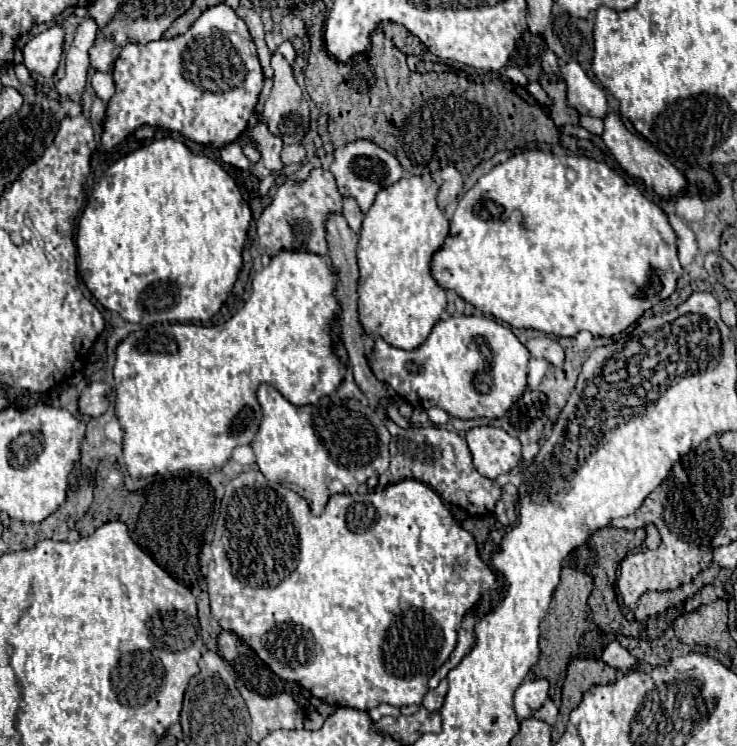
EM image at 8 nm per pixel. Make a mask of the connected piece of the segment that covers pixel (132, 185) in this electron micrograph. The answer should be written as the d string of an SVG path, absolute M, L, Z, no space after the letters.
M158 139L112 163L96 183L78 223L78 271L90 293L124 321L186 323L216 315L242 267L250 207L220 163L192 153L178 139Z

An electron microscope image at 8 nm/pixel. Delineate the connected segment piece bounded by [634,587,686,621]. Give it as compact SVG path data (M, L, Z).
M680 587L674 591L648 591L636 603L636 621L646 621L650 615L664 613L682 601L686 601L686 593Z

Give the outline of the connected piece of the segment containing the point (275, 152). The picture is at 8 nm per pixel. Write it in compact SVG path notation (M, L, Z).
M264 123L252 127L246 135L246 141L248 139L254 139L260 147L260 155L262 155L262 161L264 165L270 169L270 171L282 171L284 169L284 163L280 161L280 151L282 151L282 139L272 135L268 131L268 127Z

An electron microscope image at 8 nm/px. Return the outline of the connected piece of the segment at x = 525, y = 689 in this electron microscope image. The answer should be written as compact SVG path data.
M548 679L524 681L514 693L514 709L518 719L528 719L548 699Z

